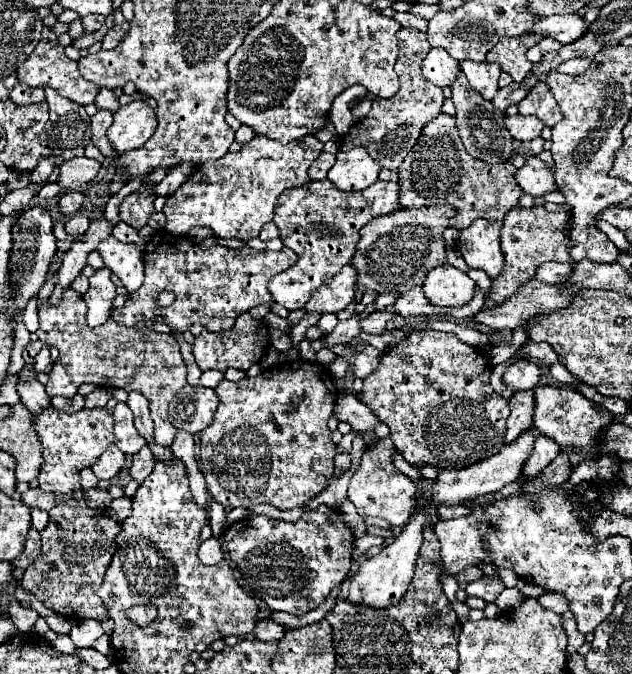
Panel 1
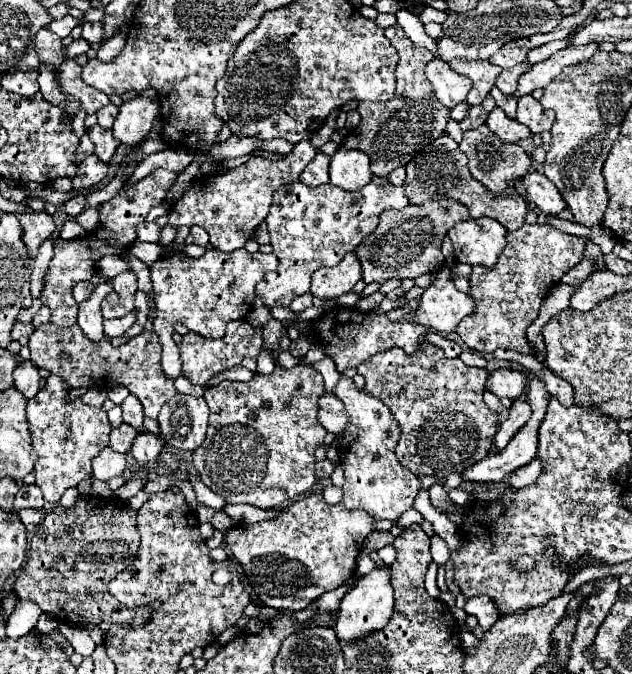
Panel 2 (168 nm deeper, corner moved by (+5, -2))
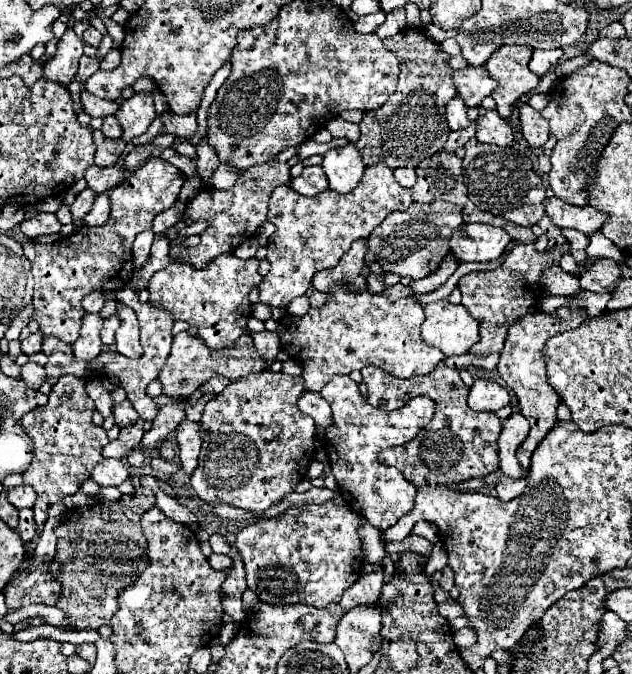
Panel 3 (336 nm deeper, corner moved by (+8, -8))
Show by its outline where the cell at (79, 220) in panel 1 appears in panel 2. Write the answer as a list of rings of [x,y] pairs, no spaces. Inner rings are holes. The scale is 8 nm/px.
[[[93,209],[93,213],[81,213],[77,221],[83,225],[85,231],[95,229],[95,225],[99,225],[99,209]]]

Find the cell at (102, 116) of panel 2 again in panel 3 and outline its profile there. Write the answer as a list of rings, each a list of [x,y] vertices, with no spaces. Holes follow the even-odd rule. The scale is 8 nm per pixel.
[[[108,115],[108,117],[104,119],[104,123],[102,123],[102,133],[104,133],[106,137],[110,137],[110,139],[118,139],[118,137],[122,135],[120,125],[118,125],[118,119],[116,119],[114,115]]]

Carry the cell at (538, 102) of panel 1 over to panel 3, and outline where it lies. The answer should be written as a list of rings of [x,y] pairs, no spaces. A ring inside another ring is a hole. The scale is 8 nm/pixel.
[[[528,103],[520,105],[520,129],[530,147],[542,147],[550,137],[548,121],[544,121],[542,115]]]

